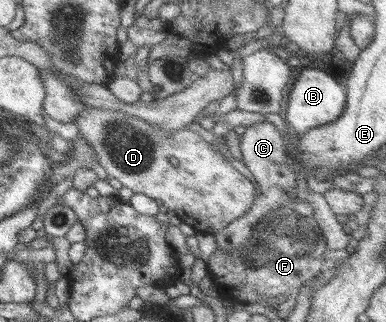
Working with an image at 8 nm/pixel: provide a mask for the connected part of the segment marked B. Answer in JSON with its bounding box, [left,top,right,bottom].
[285,65,346,134]

